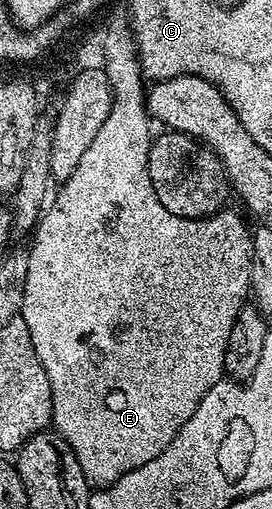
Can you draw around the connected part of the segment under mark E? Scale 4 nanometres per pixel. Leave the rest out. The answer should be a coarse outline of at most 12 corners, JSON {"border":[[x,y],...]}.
{"border":[[152,133],[45,206],[20,316],[87,481],[223,380],[236,214],[172,215]]}

